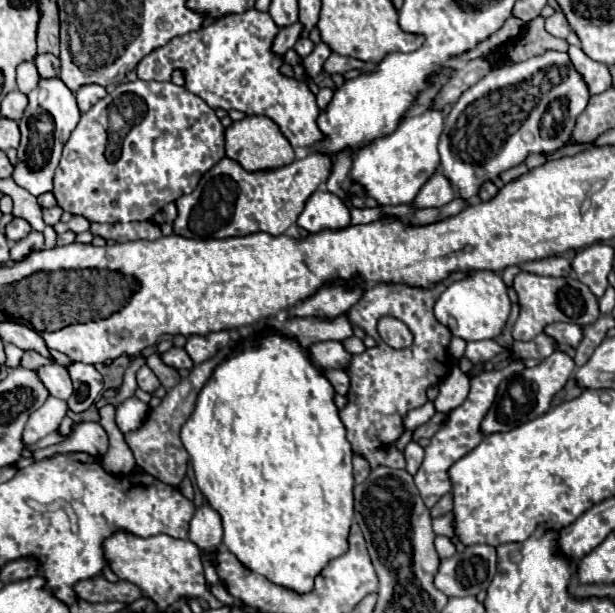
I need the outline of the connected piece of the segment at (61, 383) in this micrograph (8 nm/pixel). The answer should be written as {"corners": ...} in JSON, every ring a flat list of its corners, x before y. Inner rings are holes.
{"corners":[[49,364,49,366,41,366,37,370,37,374,51,396,67,400,73,394,73,384,71,384,71,376,69,376,67,368,63,368,59,364]]}

